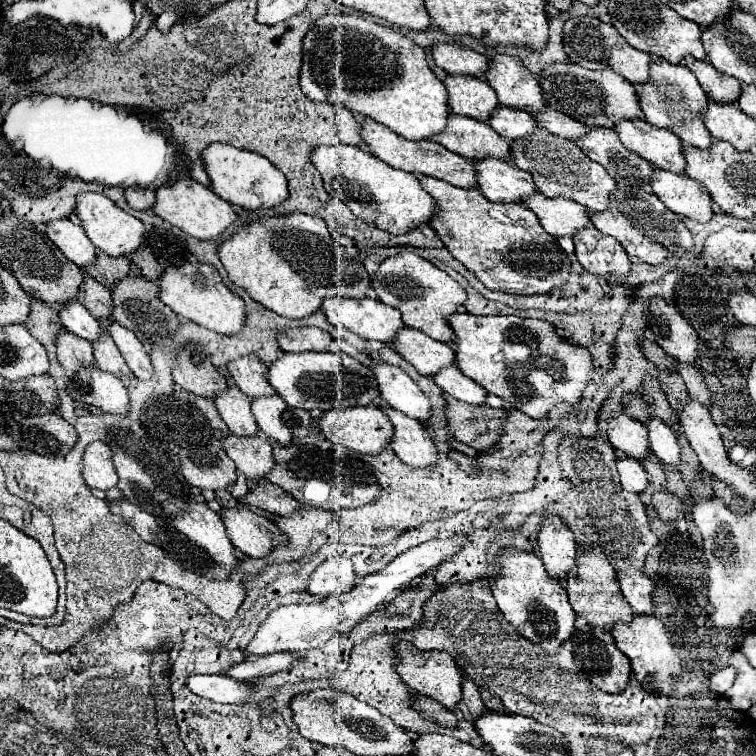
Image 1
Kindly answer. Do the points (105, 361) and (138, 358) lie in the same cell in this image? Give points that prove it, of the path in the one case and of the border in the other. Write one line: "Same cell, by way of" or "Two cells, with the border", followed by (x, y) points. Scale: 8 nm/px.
Two cells, with the border (108, 323), (108, 335), (115, 341), (119, 352), (123, 355), (124, 361), (131, 369), (134, 377)

